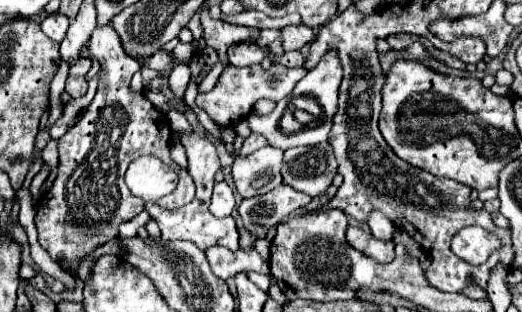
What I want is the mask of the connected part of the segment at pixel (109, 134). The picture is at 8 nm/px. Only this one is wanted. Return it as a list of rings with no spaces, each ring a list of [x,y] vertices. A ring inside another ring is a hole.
[[[111,24],[95,26],[87,52],[101,64],[97,94],[79,122],[59,140],[59,174],[51,190],[41,196],[35,214],[41,248],[45,248],[49,256],[73,276],[77,276],[79,262],[85,256],[109,240],[119,238],[119,226],[145,208],[143,200],[133,196],[125,184],[125,170],[133,160],[155,156],[177,172],[179,186],[159,200],[163,208],[179,208],[189,204],[195,196],[193,178],[169,156],[171,126],[167,116],[141,92],[131,92],[129,88],[133,74],[141,70],[141,66],[123,54],[121,42]]]

